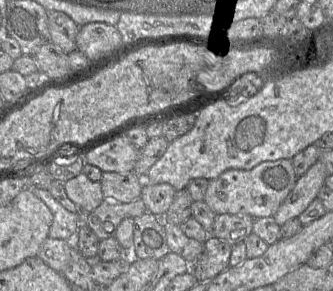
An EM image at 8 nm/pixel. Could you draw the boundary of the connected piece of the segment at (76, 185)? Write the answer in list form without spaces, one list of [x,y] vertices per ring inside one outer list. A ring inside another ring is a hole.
[[[83,173],[66,181],[64,188],[69,199],[82,213],[94,211],[104,201],[100,182],[91,181]]]

